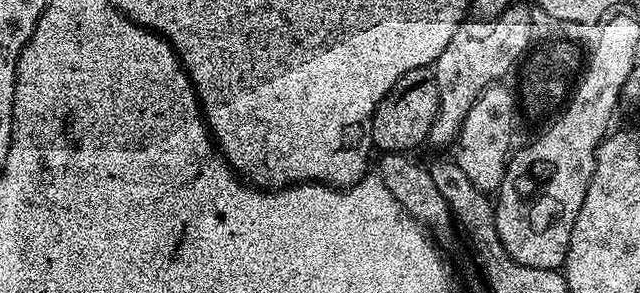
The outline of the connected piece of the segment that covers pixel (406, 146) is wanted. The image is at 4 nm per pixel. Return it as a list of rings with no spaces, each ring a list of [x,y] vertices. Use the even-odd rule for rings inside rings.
[[[430,67],[404,73],[396,85],[379,101],[372,117],[372,141],[379,152],[413,152],[413,147],[425,144],[430,137],[432,121],[439,112],[439,90]]]

